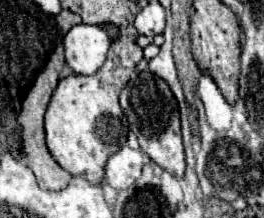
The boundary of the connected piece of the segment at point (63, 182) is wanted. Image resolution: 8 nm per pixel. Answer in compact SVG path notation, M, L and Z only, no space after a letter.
M61 42L57 44L53 56L49 58L47 66L43 68L43 72L37 76L35 84L31 86L31 90L27 92L25 100L23 100L23 106L21 106L21 114L19 114L19 124L23 128L21 136L23 136L23 150L25 150L25 162L27 166L33 170L35 178L37 178L37 184L45 190L51 190L51 192L57 192L57 190L63 190L69 186L71 182L71 174L65 172L49 154L47 146L45 146L45 130L43 130L43 114L47 110L47 104L51 100L51 94L53 90L57 88L57 82L59 82L59 72L63 70L63 64L65 64L65 58L63 58L63 46Z

